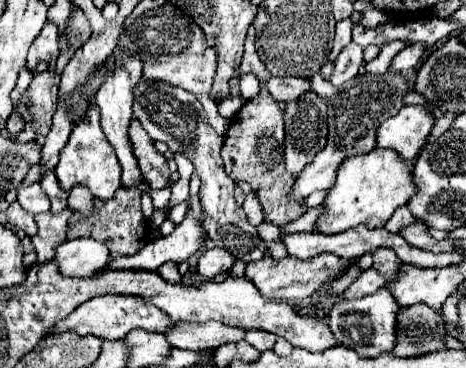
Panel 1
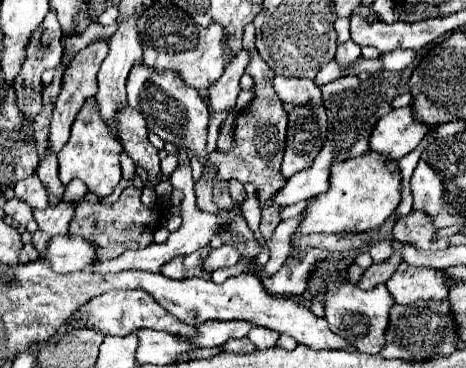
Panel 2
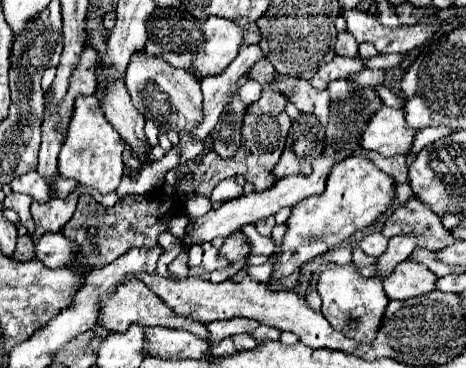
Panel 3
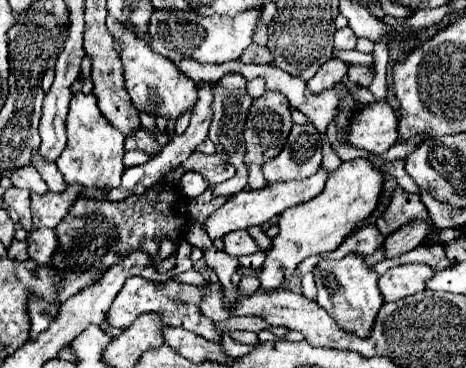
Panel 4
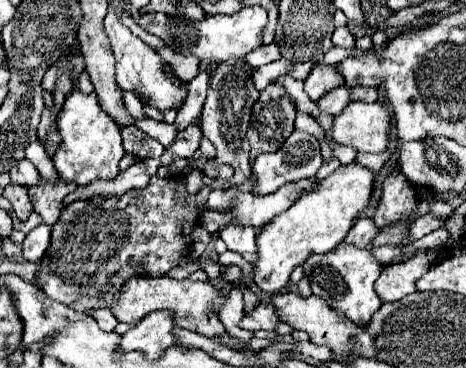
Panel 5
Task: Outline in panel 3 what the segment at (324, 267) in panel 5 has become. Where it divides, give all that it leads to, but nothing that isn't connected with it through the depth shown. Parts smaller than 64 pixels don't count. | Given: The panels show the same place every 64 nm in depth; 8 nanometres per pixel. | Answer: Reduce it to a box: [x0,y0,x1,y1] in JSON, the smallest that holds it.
[318,264,390,344]

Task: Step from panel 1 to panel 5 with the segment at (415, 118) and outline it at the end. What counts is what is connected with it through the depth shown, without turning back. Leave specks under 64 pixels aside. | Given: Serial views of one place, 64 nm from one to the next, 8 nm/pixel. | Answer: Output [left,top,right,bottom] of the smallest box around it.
[328,102,390,152]

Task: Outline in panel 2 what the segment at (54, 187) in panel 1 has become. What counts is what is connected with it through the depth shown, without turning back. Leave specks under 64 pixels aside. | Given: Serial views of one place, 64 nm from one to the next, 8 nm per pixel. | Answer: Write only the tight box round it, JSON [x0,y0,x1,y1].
[36,152,64,206]

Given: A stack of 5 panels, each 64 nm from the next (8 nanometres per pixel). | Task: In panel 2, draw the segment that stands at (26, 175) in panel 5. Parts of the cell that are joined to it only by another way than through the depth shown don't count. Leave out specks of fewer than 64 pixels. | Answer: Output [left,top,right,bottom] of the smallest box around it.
[14,174,48,210]

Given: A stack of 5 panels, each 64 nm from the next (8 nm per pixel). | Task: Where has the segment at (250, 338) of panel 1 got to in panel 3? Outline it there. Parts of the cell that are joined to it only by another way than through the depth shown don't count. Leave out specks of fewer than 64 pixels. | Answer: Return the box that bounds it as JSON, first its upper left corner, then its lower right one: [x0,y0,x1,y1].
[252,326,280,344]

